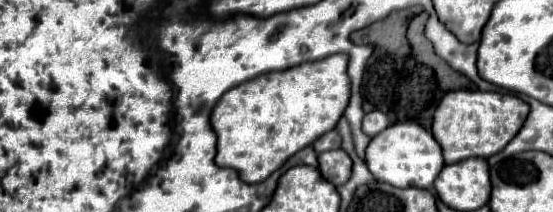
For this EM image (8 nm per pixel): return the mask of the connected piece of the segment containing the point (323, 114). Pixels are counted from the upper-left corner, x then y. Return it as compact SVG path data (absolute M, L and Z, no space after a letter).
M334 54L324 60L306 62L282 72L268 72L254 80L248 80L236 88L230 88L214 106L210 124L218 136L216 164L238 170L240 178L248 184L264 182L274 170L278 170L290 156L302 148L314 144L324 132L334 130L350 100L350 78L348 78L348 56Z

